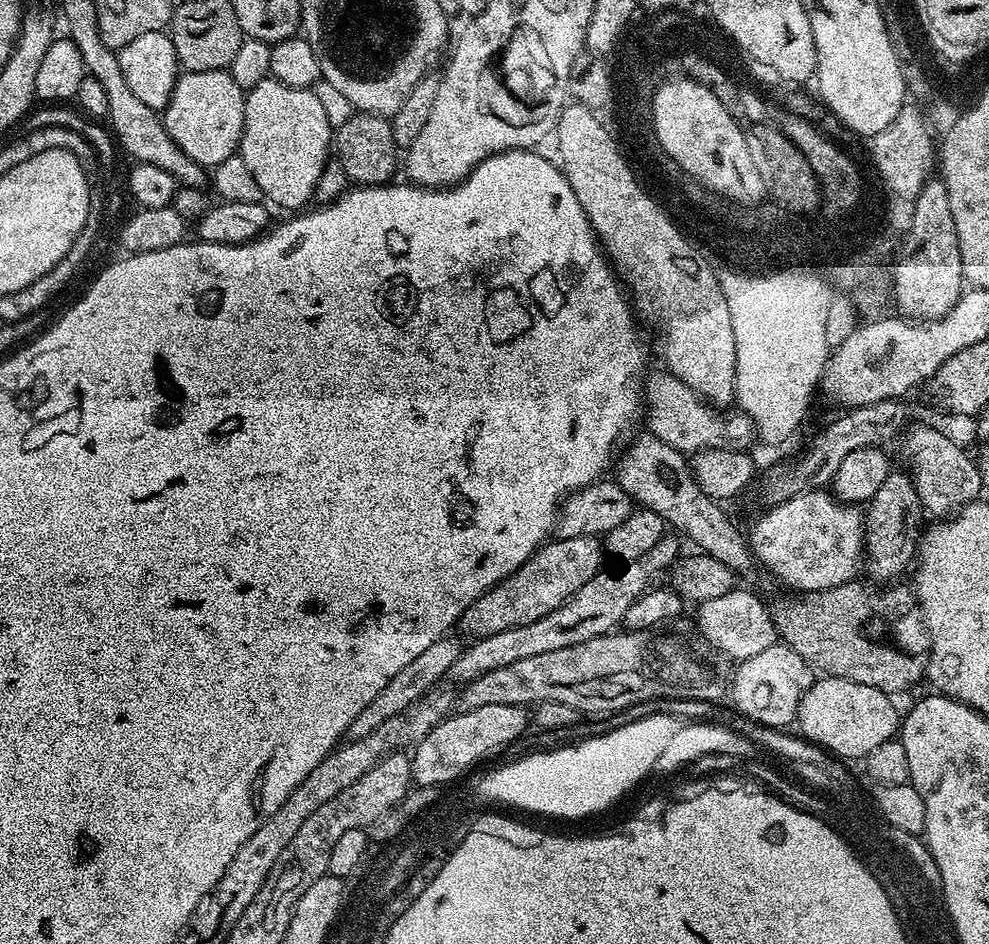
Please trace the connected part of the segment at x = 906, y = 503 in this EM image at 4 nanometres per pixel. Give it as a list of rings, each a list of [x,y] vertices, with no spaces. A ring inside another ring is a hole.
[[[889,471],[886,482],[882,482],[874,498],[866,504],[864,516],[866,572],[869,572],[876,580],[899,581],[901,579],[899,576],[907,570],[908,563],[910,563],[910,568],[913,561],[917,559],[918,541],[925,527],[924,520],[926,521],[926,513],[924,507],[920,505],[911,475],[907,471]],[[920,527],[922,527],[921,532]]]

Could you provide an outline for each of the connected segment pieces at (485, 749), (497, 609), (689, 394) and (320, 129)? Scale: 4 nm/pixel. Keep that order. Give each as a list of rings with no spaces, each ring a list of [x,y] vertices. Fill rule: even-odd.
[[[478,706],[478,710],[466,710],[449,714],[442,723],[434,726],[426,738],[415,745],[411,753],[412,778],[419,787],[436,784],[451,785],[467,768],[503,753],[530,728],[530,712],[524,706]]]
[[[597,537],[549,539],[514,574],[494,585],[461,614],[459,631],[465,637],[481,640],[490,634],[502,634],[502,630],[514,630],[514,626],[538,622],[538,618],[563,606],[590,578],[601,572],[605,560],[605,549]]]
[[[659,370],[647,377],[642,388],[642,404],[646,412],[647,431],[662,438],[666,446],[685,454],[695,454],[707,448],[747,449],[754,440],[753,422],[741,410],[728,412],[723,416],[719,407],[713,406],[704,397],[699,396],[686,382],[667,370]],[[649,408],[649,412],[648,412]]]
[[[269,78],[258,82],[258,86],[247,89],[244,98],[244,129],[238,155],[242,158],[242,162],[246,162],[250,174],[254,174],[265,201],[273,205],[276,203],[280,208],[292,208],[288,210],[303,209],[307,205],[304,203],[315,197],[318,180],[322,178],[322,170],[330,158],[333,144],[334,129],[327,121],[322,103],[315,96],[312,88],[286,86],[282,82]]]

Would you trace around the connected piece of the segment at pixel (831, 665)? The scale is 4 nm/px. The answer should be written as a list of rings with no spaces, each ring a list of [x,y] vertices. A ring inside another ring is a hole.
[[[838,586],[821,592],[792,594],[789,600],[780,600],[776,605],[773,603],[770,611],[777,637],[817,673],[833,676],[836,672],[848,672],[850,682],[874,686],[874,690],[889,694],[907,693],[925,679],[926,672],[920,669],[916,660],[908,660],[908,656],[900,656],[900,652],[884,652],[884,648],[872,648],[872,644],[864,644],[864,636],[860,636],[860,624],[864,624],[864,600],[860,600],[860,588]],[[840,664],[856,664],[856,668],[840,668]]]

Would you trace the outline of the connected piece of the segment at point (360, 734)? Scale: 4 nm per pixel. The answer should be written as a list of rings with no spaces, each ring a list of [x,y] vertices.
[[[456,634],[444,636],[438,642],[434,642],[434,646],[430,646],[423,654],[418,654],[414,662],[409,662],[403,670],[398,670],[398,674],[390,678],[386,690],[382,690],[382,694],[378,694],[378,698],[374,698],[374,702],[370,702],[370,706],[366,706],[366,710],[362,710],[358,718],[354,718],[354,722],[348,728],[347,739],[357,740],[366,738],[366,734],[374,734],[374,730],[378,730],[378,726],[382,726],[386,718],[404,715],[409,706],[418,703],[423,696],[433,691],[443,681],[440,679],[443,676],[445,679],[451,673],[454,662],[462,655],[459,639],[461,640],[461,637]]]

